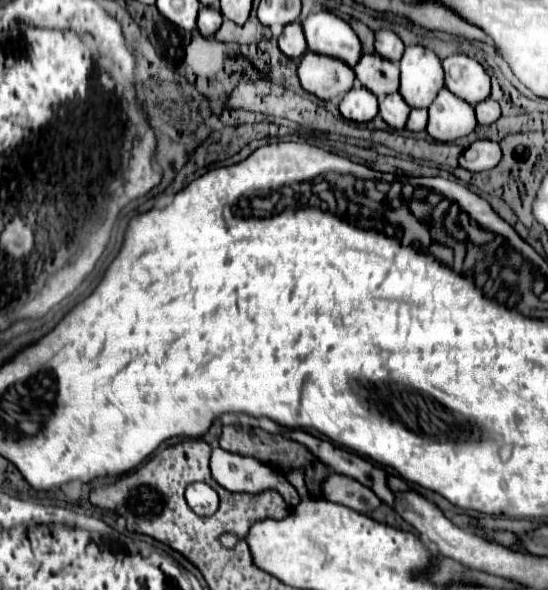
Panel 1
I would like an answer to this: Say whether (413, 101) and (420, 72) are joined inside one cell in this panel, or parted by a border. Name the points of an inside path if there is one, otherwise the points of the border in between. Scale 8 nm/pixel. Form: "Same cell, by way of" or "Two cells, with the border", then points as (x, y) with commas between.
Same cell, by way of (411, 99)

